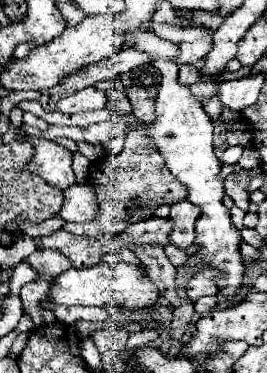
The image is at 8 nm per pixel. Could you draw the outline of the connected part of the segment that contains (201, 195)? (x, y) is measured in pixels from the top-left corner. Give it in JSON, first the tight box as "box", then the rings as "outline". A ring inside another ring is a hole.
{"box":[121,26,245,298],"outline":[[[139,26],[139,28],[133,28],[127,32],[121,48],[135,48],[139,52],[147,52],[151,64],[161,74],[161,88],[159,88],[157,106],[155,106],[157,120],[149,126],[141,126],[141,130],[147,132],[149,140],[155,140],[155,148],[159,148],[159,152],[163,152],[169,172],[177,180],[181,180],[181,184],[185,184],[189,188],[187,200],[201,208],[201,218],[195,224],[197,238],[193,244],[197,246],[197,252],[193,256],[199,258],[201,264],[207,264],[207,266],[223,272],[223,278],[219,278],[217,288],[225,298],[233,298],[243,288],[245,266],[243,266],[241,254],[239,254],[241,232],[233,228],[229,210],[221,202],[225,192],[223,192],[223,180],[219,178],[221,164],[213,152],[213,122],[211,122],[209,114],[203,110],[203,106],[195,100],[191,90],[183,84],[179,84],[179,80],[177,80],[177,70],[179,70],[179,64],[175,62],[179,56],[177,44],[159,38],[147,26]]]}

